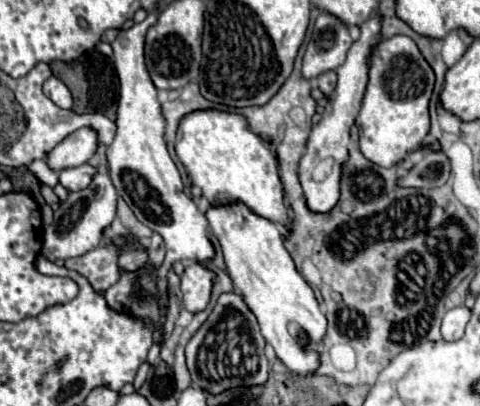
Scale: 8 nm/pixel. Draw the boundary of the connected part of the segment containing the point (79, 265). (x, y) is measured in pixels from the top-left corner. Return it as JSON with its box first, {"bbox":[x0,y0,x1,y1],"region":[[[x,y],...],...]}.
{"bbox":[65,247,121,293],"region":[[[99,247],[99,249],[89,251],[83,257],[67,259],[65,267],[81,273],[91,283],[91,287],[99,293],[103,293],[111,285],[115,285],[121,275],[121,271],[117,267],[115,247]]]}

